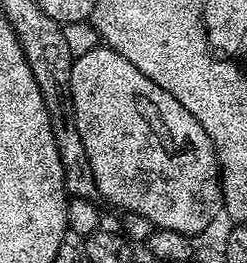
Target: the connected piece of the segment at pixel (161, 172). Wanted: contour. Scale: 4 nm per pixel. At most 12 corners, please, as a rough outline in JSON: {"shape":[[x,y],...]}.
{"shape":[[111,46],[70,63],[92,177],[126,212],[204,233],[223,213],[196,116]]}

